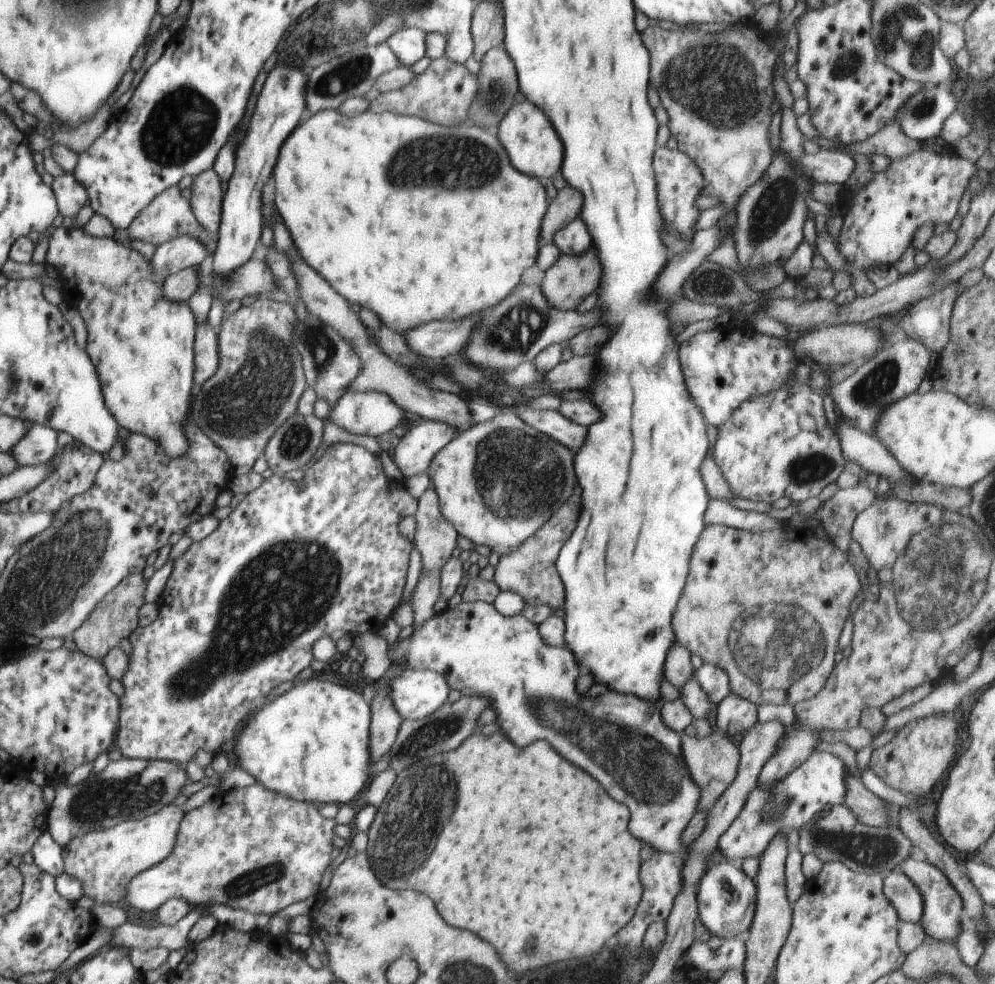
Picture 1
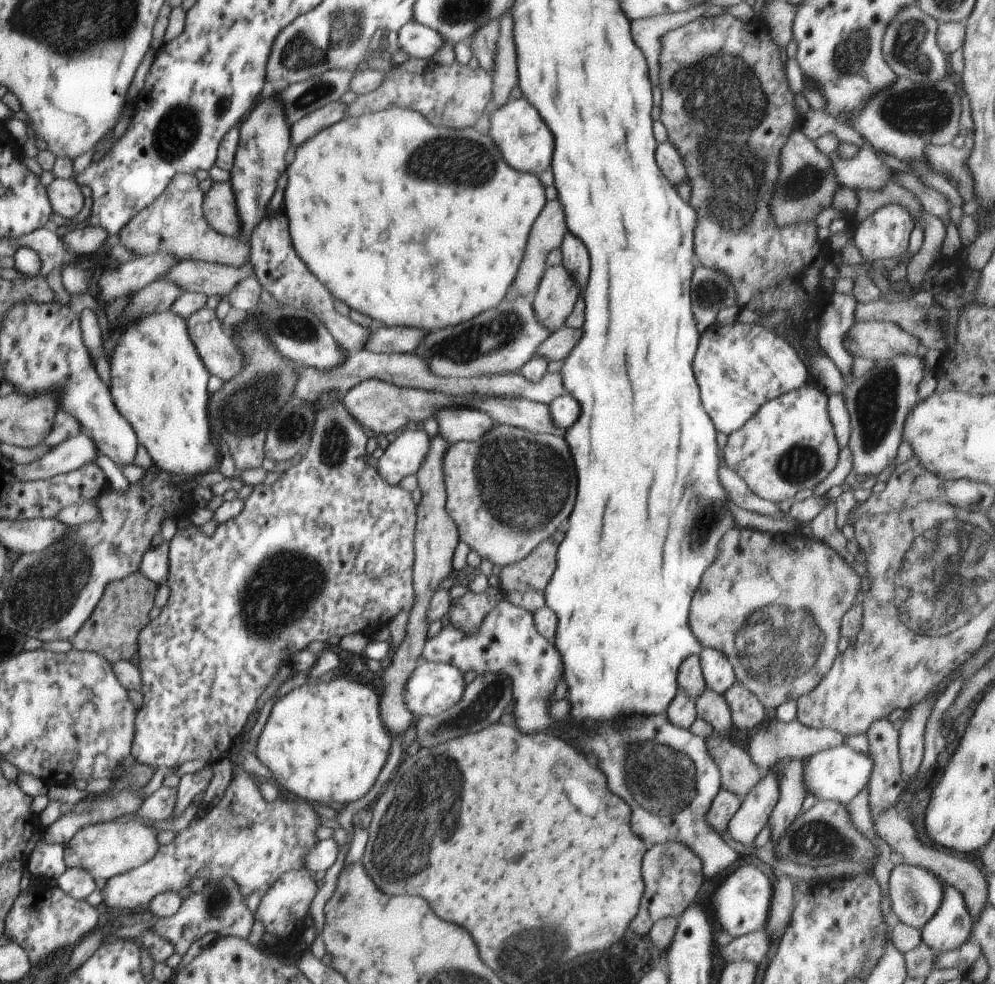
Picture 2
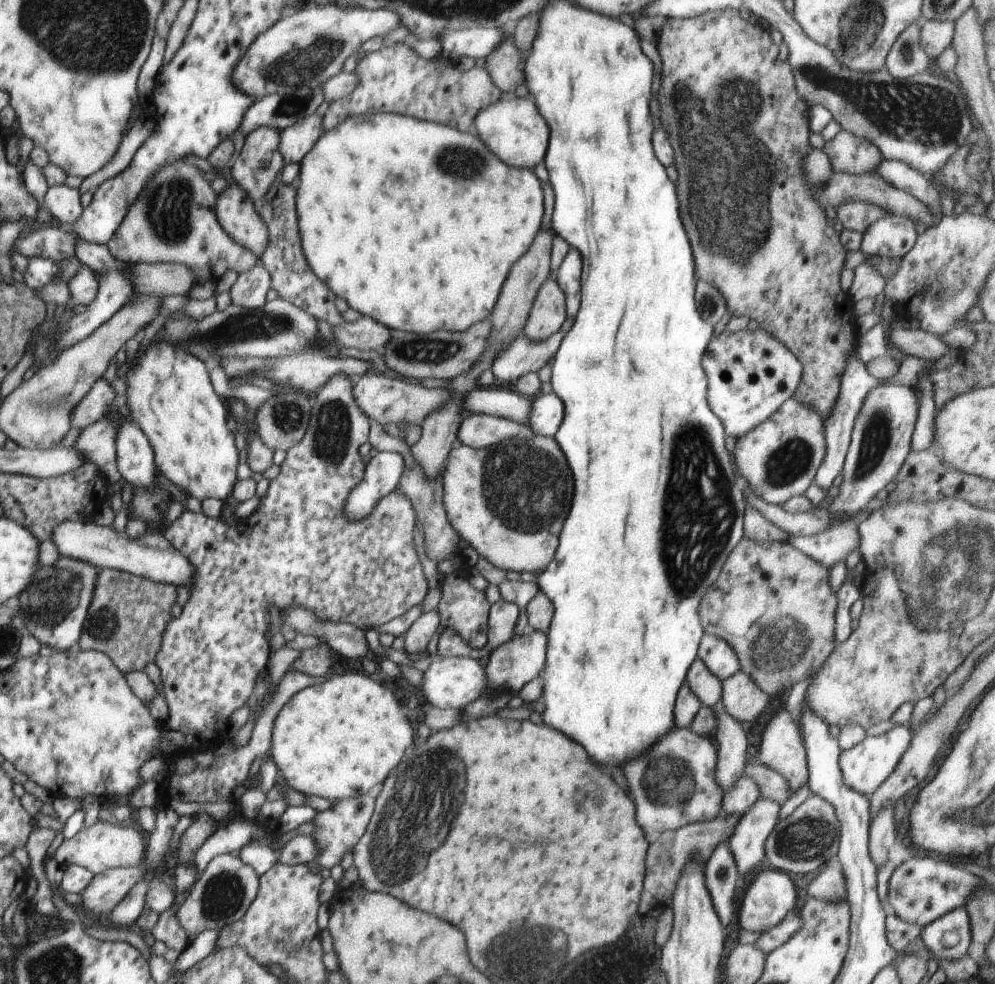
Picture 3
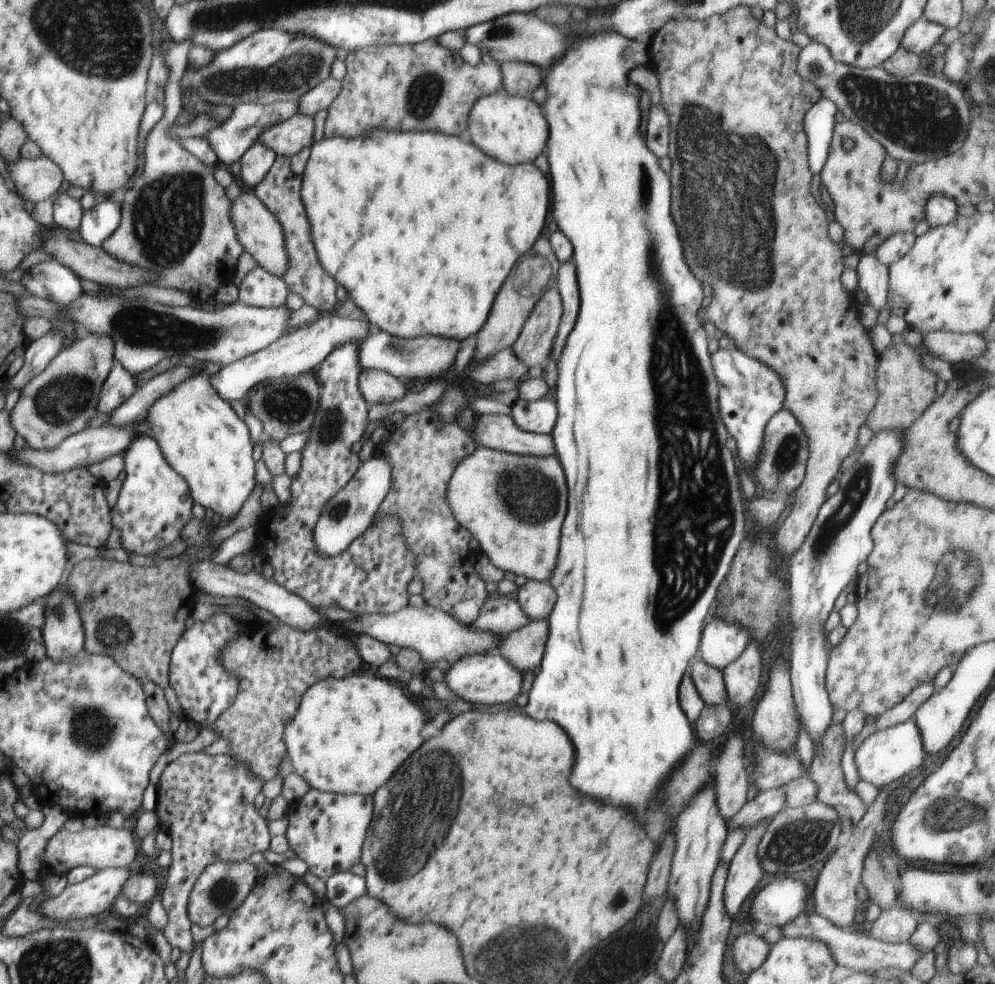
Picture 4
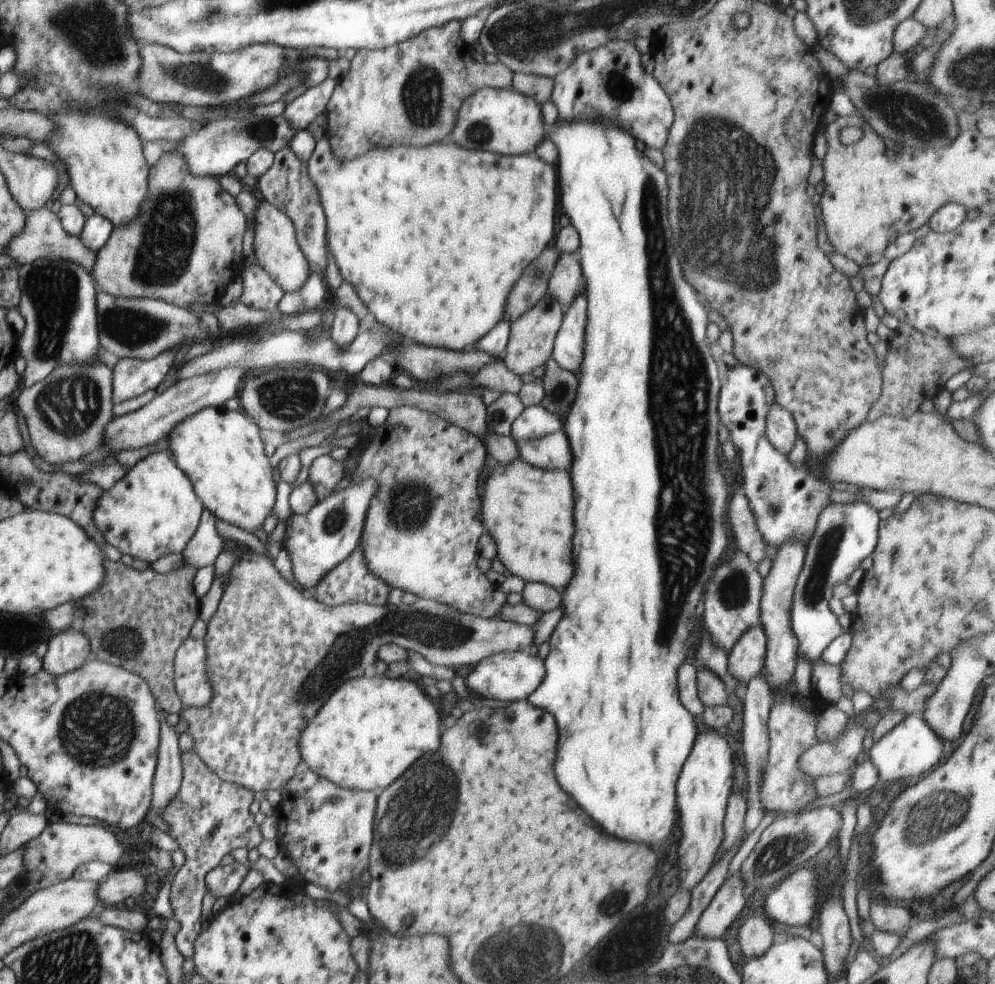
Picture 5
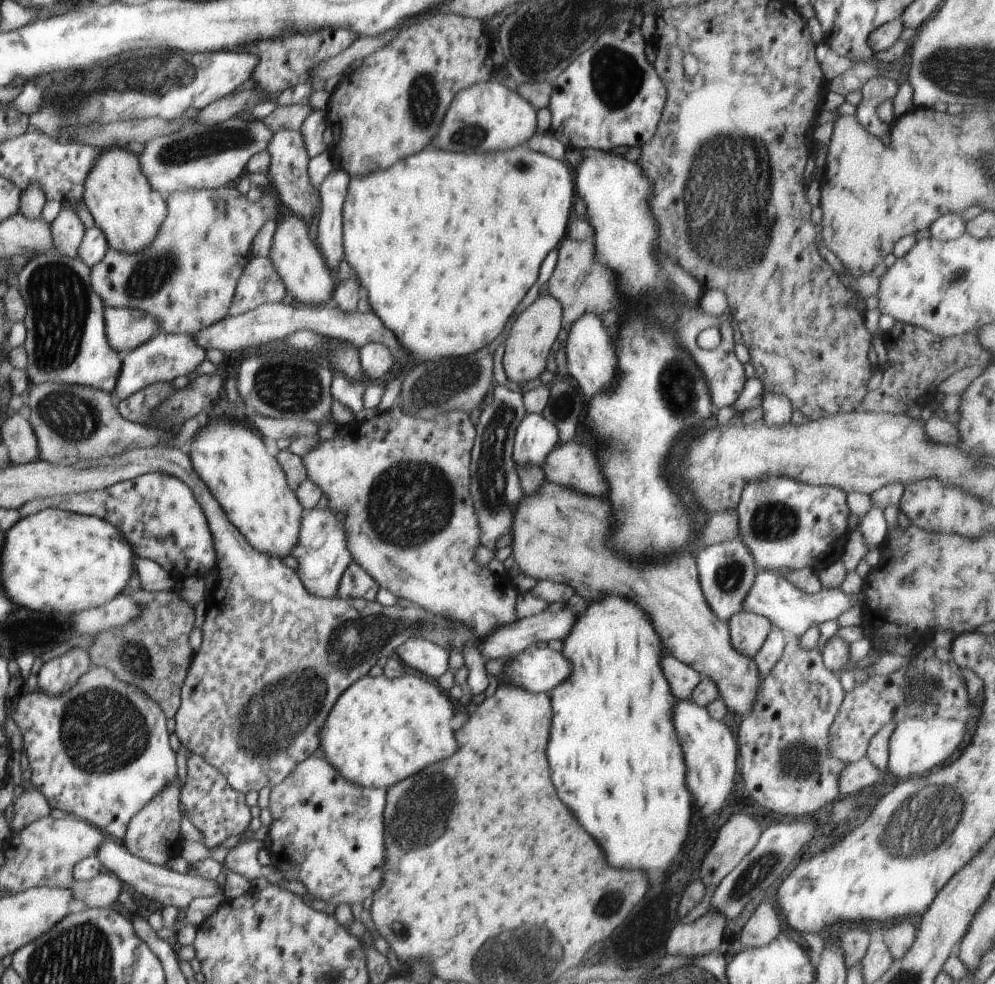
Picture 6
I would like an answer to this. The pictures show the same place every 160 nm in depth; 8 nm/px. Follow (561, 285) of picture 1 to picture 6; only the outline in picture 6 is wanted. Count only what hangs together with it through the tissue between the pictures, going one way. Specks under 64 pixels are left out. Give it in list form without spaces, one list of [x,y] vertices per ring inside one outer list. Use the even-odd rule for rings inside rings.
[[[539,295],[518,317],[509,324],[503,367],[506,376],[516,384],[536,380],[546,370],[548,354],[554,342],[562,336],[563,308],[552,295]]]

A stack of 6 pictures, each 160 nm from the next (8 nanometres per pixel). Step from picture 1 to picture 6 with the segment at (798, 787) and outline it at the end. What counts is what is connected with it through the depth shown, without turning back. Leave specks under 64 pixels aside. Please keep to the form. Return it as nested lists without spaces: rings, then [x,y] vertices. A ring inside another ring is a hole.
[[[909,717],[895,726],[889,740],[889,758],[886,771],[898,778],[916,777],[942,767],[958,756],[958,746],[964,740],[966,726],[956,718]]]

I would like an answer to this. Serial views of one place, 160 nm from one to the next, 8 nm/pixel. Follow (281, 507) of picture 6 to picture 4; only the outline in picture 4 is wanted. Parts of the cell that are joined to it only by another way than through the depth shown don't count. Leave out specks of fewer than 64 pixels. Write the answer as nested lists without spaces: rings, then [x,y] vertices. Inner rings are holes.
[[[196,374],[160,396],[146,422],[166,462],[189,485],[194,503],[210,508],[225,521],[240,512],[256,486],[252,436],[245,420],[218,396],[205,374]]]

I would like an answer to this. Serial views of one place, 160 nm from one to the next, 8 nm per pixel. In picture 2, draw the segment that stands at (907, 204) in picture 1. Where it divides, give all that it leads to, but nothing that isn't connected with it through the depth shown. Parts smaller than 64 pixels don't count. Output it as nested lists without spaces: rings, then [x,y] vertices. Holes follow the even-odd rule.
[[[887,204],[859,222],[854,228],[853,242],[868,262],[899,258],[907,252],[915,225],[906,207]]]

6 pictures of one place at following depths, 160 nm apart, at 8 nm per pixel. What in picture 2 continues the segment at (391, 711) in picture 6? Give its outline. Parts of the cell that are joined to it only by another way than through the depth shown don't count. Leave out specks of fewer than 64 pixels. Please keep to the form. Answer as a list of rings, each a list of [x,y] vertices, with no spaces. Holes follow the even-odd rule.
[[[328,676],[318,683],[307,683],[292,689],[272,707],[256,742],[256,761],[264,764],[277,784],[294,796],[308,802],[346,804],[362,798],[376,784],[376,778],[388,758],[392,744],[389,730],[382,724],[379,696],[364,684]]]

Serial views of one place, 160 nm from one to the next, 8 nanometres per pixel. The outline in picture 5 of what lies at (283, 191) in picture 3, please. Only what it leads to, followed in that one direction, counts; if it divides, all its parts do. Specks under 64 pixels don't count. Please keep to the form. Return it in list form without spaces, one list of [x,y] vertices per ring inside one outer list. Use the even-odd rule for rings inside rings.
[[[285,146],[275,152],[270,170],[257,179],[258,190],[265,200],[285,212],[293,222],[297,243],[309,262],[310,274],[318,273],[322,278],[325,277],[329,257],[326,238],[327,220],[318,191],[314,183],[309,180],[307,162],[302,162],[290,146]]]

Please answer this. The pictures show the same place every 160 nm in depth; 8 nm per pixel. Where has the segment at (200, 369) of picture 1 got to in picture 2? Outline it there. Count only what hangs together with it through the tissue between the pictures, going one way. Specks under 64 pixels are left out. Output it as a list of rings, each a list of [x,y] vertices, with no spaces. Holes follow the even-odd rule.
[[[201,308],[186,321],[197,353],[212,376],[226,382],[243,369],[241,351],[234,338],[222,329],[221,320],[215,311]]]

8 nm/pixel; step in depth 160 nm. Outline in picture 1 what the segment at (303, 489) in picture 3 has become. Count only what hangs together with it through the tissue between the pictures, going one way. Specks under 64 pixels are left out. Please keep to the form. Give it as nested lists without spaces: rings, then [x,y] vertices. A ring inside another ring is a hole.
[[[334,443],[326,454],[307,469],[304,476],[305,488],[282,475],[272,475],[256,490],[240,497],[240,502],[227,518],[219,522],[214,532],[199,541],[192,541],[183,556],[174,564],[172,573],[160,595],[158,616],[145,627],[136,627],[129,636],[132,652],[129,665],[121,678],[124,695],[119,697],[118,735],[114,747],[119,748],[123,757],[129,759],[160,759],[186,765],[202,749],[216,754],[224,742],[234,741],[240,728],[256,708],[256,698],[270,695],[282,682],[294,680],[314,660],[313,644],[322,636],[334,642],[349,634],[352,638],[365,632],[377,632],[386,620],[403,602],[409,563],[412,562],[414,544],[401,535],[398,525],[402,517],[414,515],[418,500],[410,495],[407,488],[394,488],[384,473],[382,460],[366,448],[350,443]]]

